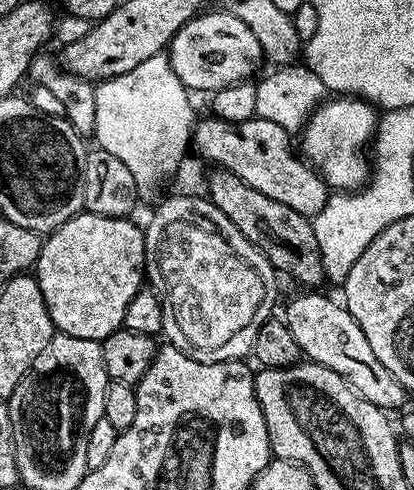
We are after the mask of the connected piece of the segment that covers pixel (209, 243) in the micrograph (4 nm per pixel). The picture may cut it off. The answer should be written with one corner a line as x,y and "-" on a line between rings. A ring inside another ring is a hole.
179,194
176,198
167,198
155,210
155,215
151,218
151,223
145,226
145,241
147,243
146,265
151,266
159,273
158,285
161,287
161,297
163,299
163,333
162,337
166,339
170,345
176,346
181,352
185,352
187,358
193,360
201,360
202,362
233,362
243,360
248,357
253,348
253,340
257,340
257,328
261,328
261,324
265,324
267,318
272,317
275,302
270,298
271,285
277,279
277,271
275,265
262,254
261,251
255,249
253,243
245,240
245,236
241,236
241,232
237,232
237,228
225,216
225,212
221,212
221,208
217,208
206,197
190,198
187,194

